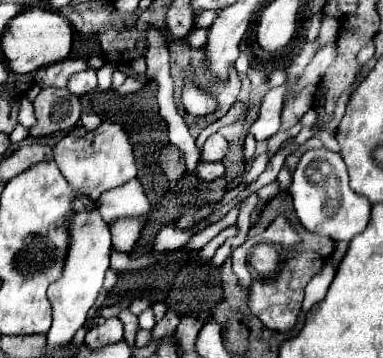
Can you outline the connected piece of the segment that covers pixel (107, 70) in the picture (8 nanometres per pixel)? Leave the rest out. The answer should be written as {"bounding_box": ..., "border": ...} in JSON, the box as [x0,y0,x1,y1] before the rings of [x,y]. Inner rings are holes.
{"bounding_box":[98,64,116,88],"border":[[[104,64],[98,70],[98,88],[110,88],[110,80],[112,80],[114,70],[116,70],[116,66],[112,66],[112,64]]]}

